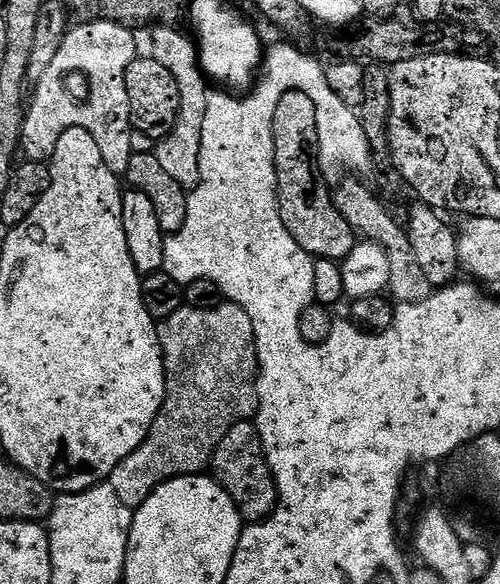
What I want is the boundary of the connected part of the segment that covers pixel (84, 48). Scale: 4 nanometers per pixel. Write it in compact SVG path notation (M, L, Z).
M91 22L90 24L77 24L70 27L69 33L63 38L63 46L59 46L59 54L55 54L55 59L51 62L51 66L47 66L47 74L43 74L43 78L39 78L35 82L34 90L31 92L31 99L27 104L25 120L21 123L21 147L24 159L29 162L49 162L53 159L53 151L59 142L59 134L63 134L63 130L71 130L72 128L82 128L87 130L99 142L99 150L103 154L103 162L107 162L107 166L117 177L124 177L127 166L131 162L133 152L131 150L130 137L133 132L133 123L129 121L129 103L127 102L127 66L131 66L131 62L138 59L137 47L135 46L135 38L130 29L119 26L115 22Z

